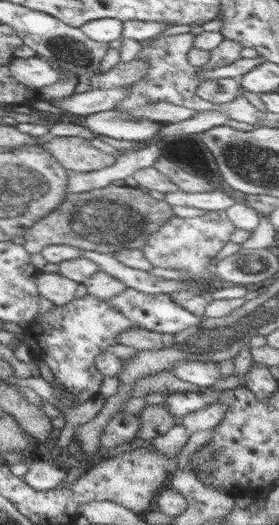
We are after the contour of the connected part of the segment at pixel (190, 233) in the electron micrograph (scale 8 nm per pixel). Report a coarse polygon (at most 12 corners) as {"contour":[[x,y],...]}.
{"contour":[[224,210],[168,219],[140,247],[152,268],[214,278]]}

